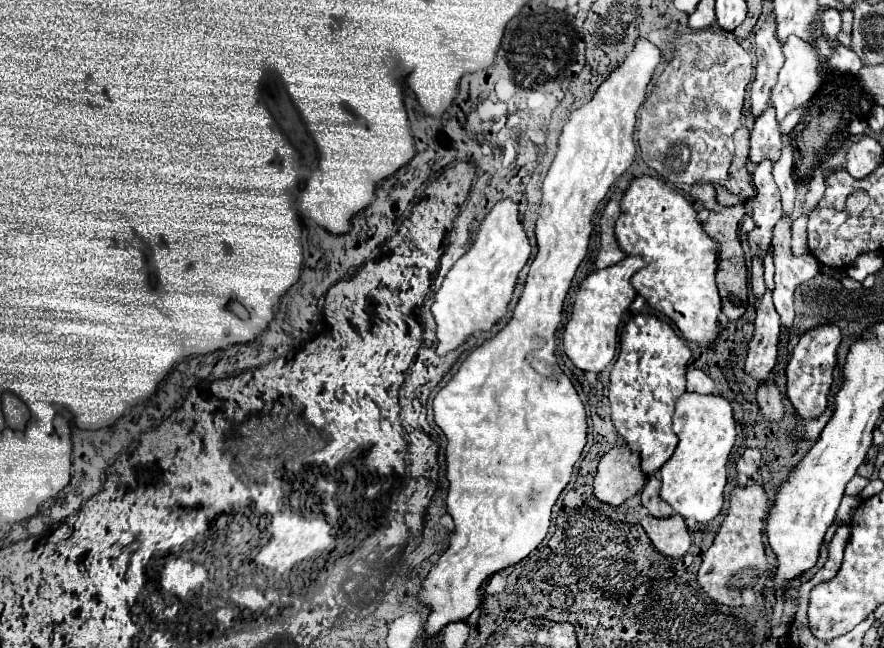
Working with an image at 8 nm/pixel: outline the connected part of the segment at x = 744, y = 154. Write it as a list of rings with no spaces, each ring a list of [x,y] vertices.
[[[740,126],[734,132],[736,152],[734,152],[734,160],[728,170],[728,178],[714,184],[716,202],[720,202],[720,206],[744,204],[746,200],[754,196],[752,168],[748,164],[748,138],[750,138],[750,132],[744,126]]]

